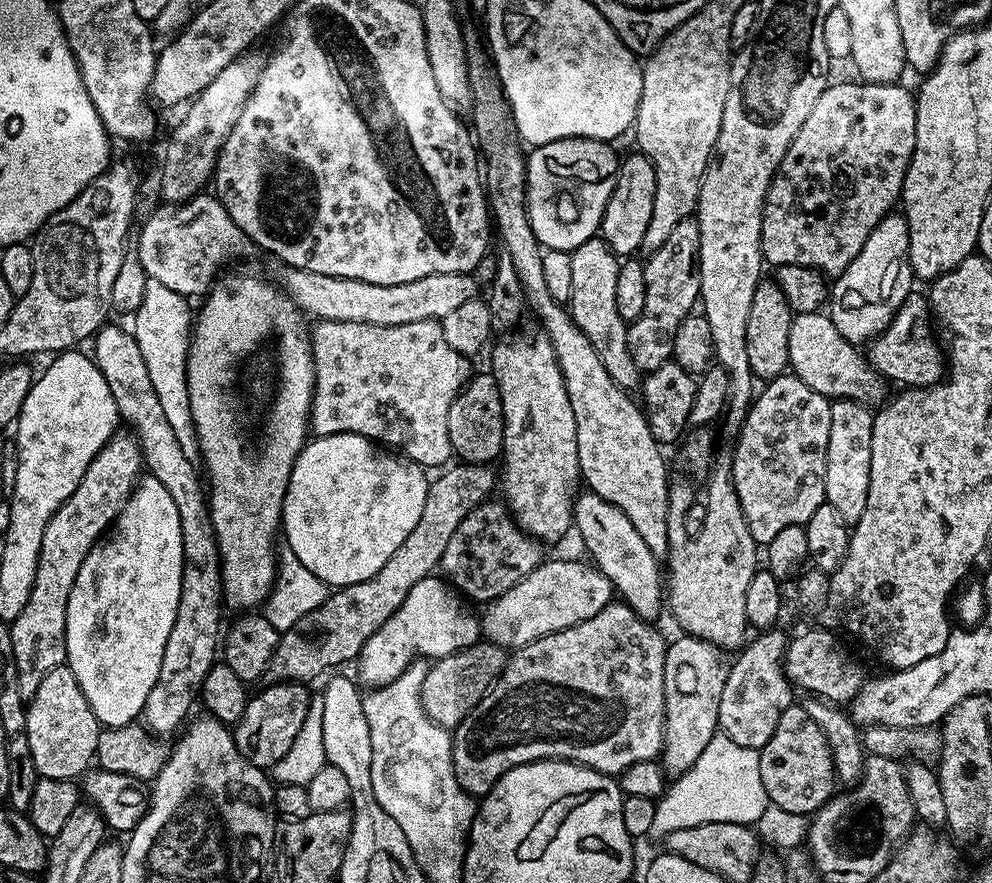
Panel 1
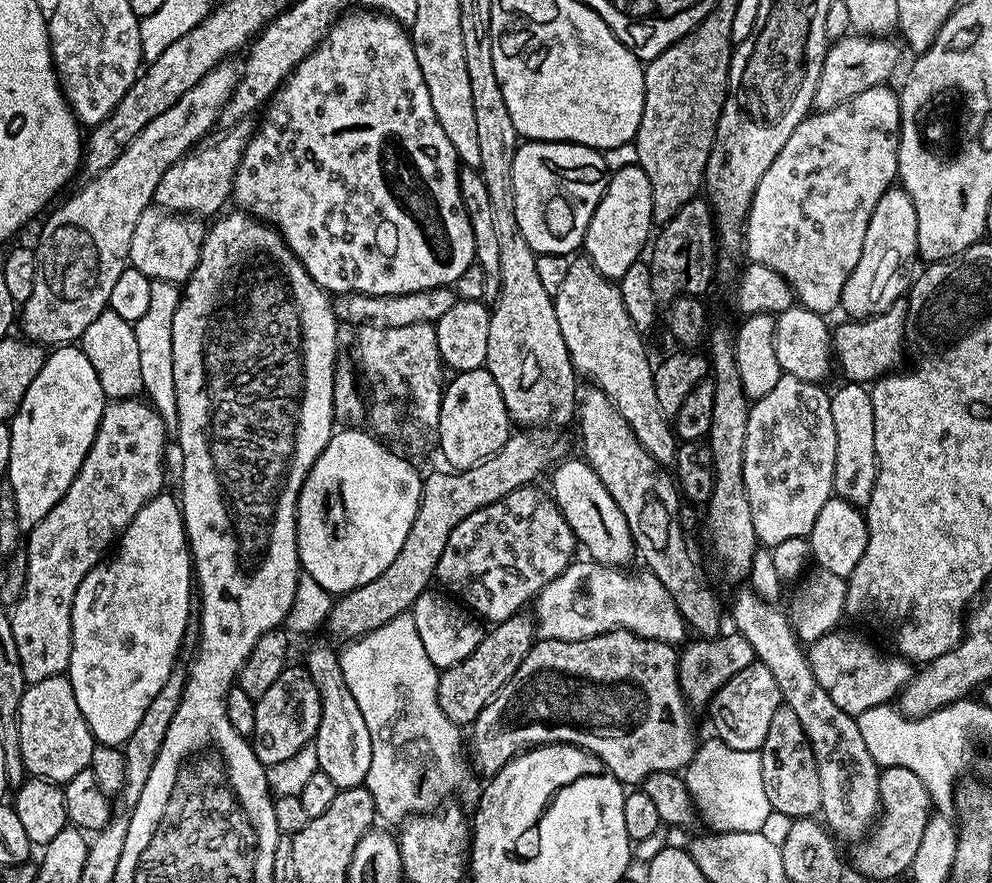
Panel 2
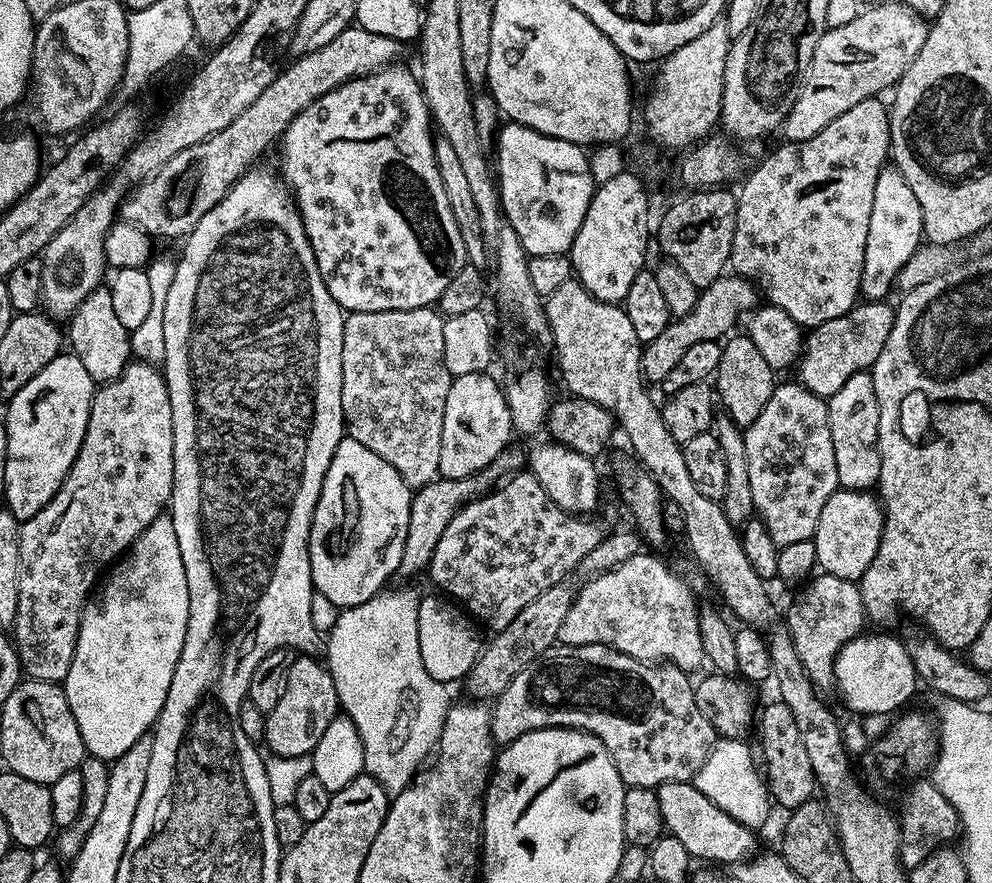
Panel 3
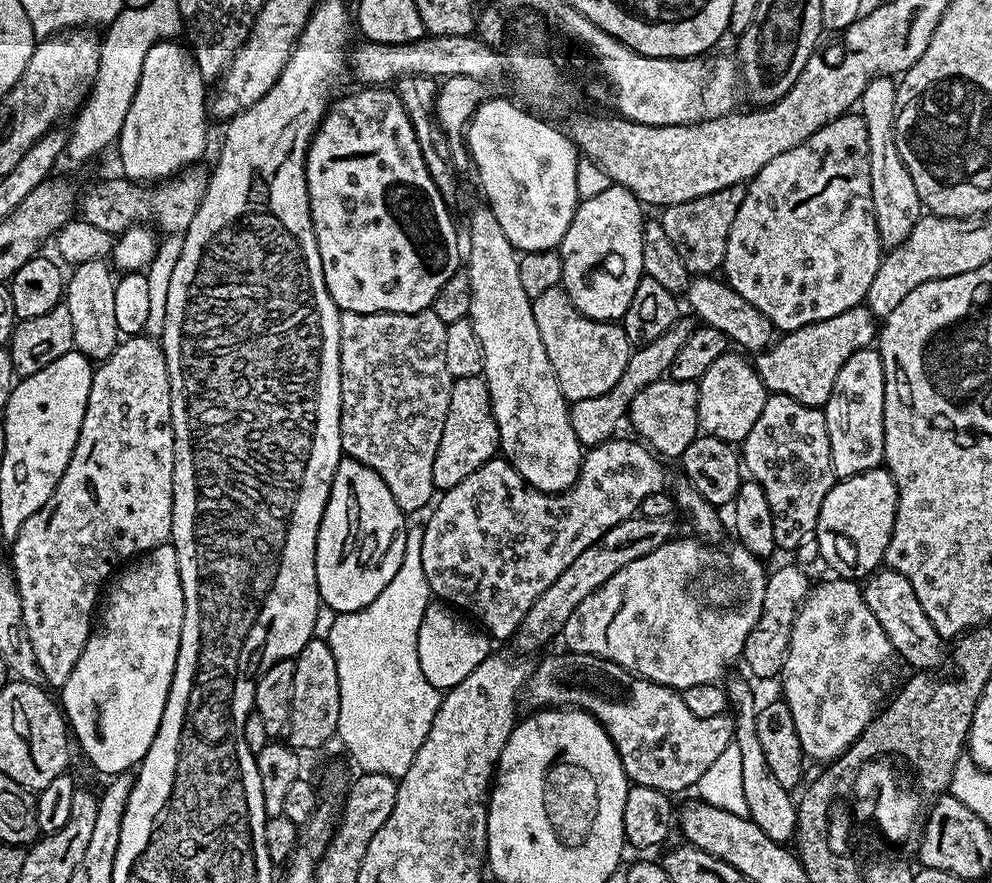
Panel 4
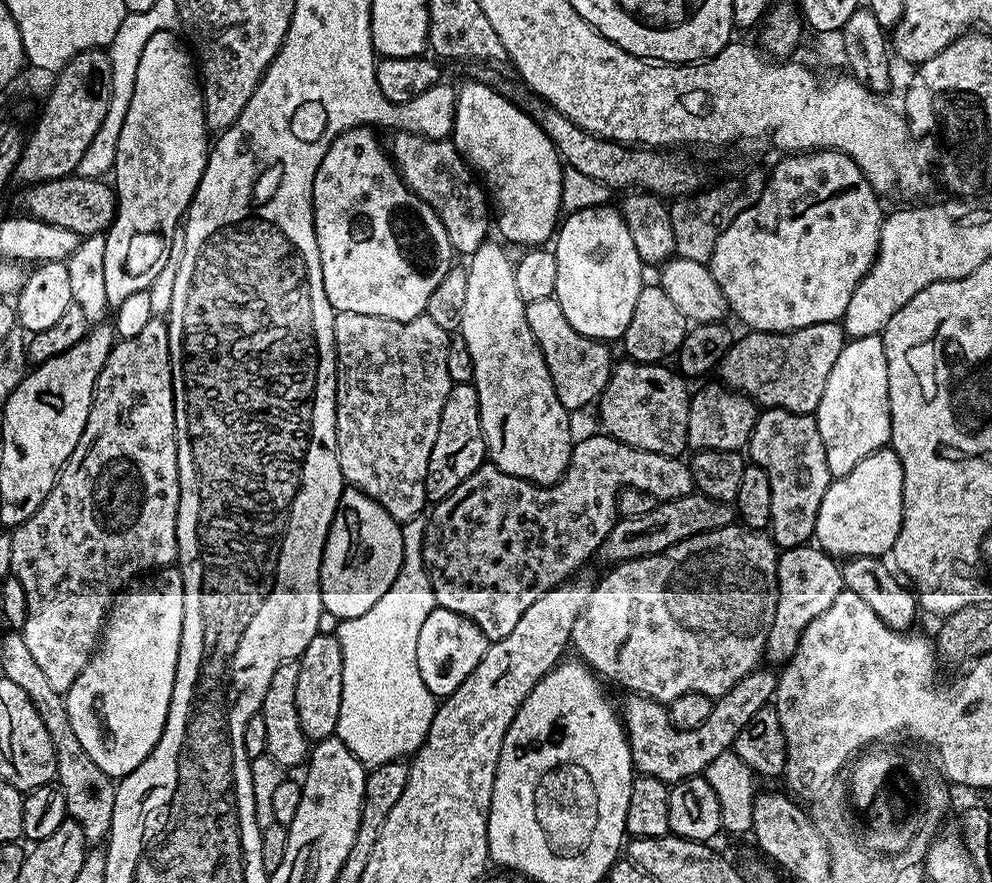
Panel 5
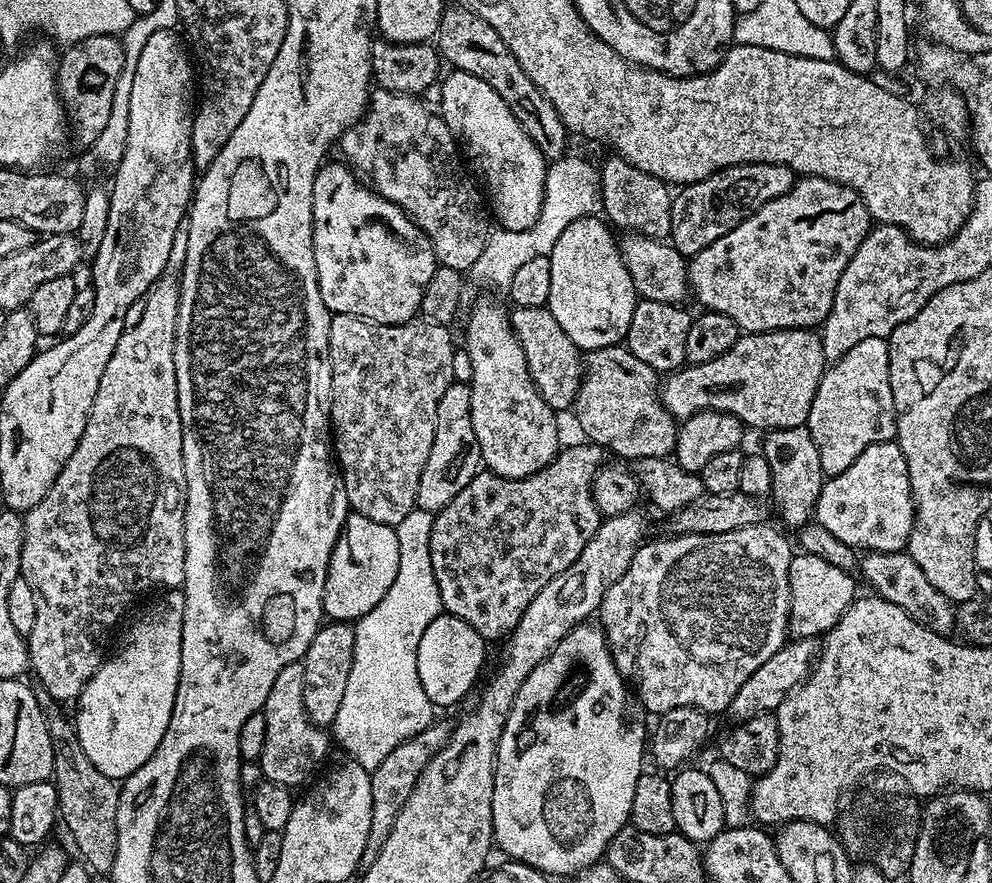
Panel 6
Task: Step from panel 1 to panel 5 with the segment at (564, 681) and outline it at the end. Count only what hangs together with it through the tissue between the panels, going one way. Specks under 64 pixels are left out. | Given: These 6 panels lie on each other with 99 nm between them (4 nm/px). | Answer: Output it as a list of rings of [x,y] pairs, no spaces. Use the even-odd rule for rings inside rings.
[[[764,666],[757,667],[726,694],[719,696],[710,714],[696,728],[675,728],[668,717],[667,707],[659,700],[652,700],[649,696],[625,695],[622,719],[624,730],[628,733],[633,769],[641,776],[653,776],[669,786],[703,774],[718,754],[729,751],[735,745],[746,722],[750,722],[758,710],[769,707],[776,694],[778,676],[775,671],[767,670],[772,671]]]

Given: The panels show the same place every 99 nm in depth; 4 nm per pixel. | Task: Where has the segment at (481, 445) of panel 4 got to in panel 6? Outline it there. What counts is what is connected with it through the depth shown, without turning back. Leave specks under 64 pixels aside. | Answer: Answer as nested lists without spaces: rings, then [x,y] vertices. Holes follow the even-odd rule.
[[[454,382],[446,394],[442,394],[442,402],[438,402],[434,446],[430,446],[430,458],[426,458],[416,495],[416,507],[427,512],[441,512],[447,504],[454,502],[454,494],[464,489],[481,467],[478,438],[474,438],[474,422],[470,422],[471,393],[469,385]]]

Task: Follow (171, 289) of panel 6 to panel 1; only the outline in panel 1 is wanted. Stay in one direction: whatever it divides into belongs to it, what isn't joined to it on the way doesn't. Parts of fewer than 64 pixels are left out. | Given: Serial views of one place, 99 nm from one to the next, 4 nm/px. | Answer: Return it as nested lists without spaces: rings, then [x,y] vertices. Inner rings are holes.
[[[117,434],[98,450],[94,462],[82,474],[82,482],[66,498],[66,502],[52,515],[46,526],[46,534],[42,534],[42,550],[38,554],[38,570],[34,574],[34,586],[30,590],[30,602],[22,609],[22,614],[11,621],[12,645],[14,646],[14,662],[18,670],[18,690],[24,701],[32,696],[42,686],[42,678],[50,674],[50,670],[61,667],[66,660],[66,606],[70,602],[70,590],[74,590],[74,578],[78,578],[78,570],[82,570],[82,562],[86,562],[86,554],[111,529],[116,522],[116,516],[124,509],[128,495],[136,487],[136,481],[142,475],[144,458],[140,454],[140,443],[135,435]]]

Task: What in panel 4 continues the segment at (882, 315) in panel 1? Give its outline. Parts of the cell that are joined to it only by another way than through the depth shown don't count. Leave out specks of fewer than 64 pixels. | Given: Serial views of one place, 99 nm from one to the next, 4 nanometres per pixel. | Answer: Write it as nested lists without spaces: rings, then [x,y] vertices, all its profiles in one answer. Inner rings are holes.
[[[874,77],[860,95],[858,105],[859,115],[864,117],[868,130],[870,194],[874,198],[874,218],[881,241],[888,246],[900,245],[922,215],[914,178],[910,178],[910,170],[906,170],[906,162],[902,162],[896,145],[896,85],[893,77]]]

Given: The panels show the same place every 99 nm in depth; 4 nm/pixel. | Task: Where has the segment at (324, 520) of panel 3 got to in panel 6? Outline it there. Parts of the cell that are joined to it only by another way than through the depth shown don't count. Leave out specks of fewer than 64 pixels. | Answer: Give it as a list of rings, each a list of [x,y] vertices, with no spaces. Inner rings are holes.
[[[349,511],[346,522],[340,531],[338,542],[332,551],[328,577],[324,587],[324,616],[336,622],[355,622],[365,616],[382,598],[386,590],[394,586],[394,574],[398,574],[398,534],[391,524],[379,524],[362,514]]]

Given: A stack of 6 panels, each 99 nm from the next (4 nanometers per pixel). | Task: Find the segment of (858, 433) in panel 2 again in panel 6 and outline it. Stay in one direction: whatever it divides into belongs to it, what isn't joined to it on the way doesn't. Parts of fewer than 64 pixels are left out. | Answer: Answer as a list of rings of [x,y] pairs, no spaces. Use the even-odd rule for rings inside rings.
[[[885,337],[862,338],[858,346],[846,350],[846,354],[842,354],[842,358],[825,371],[814,394],[806,427],[810,438],[814,438],[814,446],[818,446],[818,462],[822,462],[825,477],[842,474],[842,470],[846,470],[846,466],[850,466],[858,454],[862,454],[862,450],[875,444],[887,444],[895,437],[896,407],[894,394],[890,390],[890,358]]]

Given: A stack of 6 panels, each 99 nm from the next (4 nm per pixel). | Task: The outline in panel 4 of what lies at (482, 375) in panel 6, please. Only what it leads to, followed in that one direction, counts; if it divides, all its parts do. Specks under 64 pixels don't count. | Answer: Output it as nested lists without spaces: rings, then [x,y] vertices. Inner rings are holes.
[[[481,206],[474,209],[468,220],[468,240],[466,236],[466,271],[470,278],[468,319],[474,326],[478,342],[482,344],[482,375],[490,390],[490,406],[500,439],[499,451],[512,469],[539,492],[567,492],[575,485],[580,473],[582,445],[574,434],[574,426],[570,426],[569,401],[565,400],[558,386],[550,358],[546,358],[546,346],[542,346],[542,334],[538,334],[538,325],[534,323],[532,299],[526,294],[518,275],[519,261],[518,250],[510,238],[506,238],[491,208]]]

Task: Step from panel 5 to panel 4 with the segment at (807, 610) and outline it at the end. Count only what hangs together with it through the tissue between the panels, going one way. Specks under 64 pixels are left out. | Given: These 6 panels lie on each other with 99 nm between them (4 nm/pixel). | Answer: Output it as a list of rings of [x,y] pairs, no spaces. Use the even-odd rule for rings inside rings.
[[[789,562],[769,575],[766,582],[766,602],[762,602],[762,614],[758,618],[758,626],[754,626],[754,630],[750,630],[750,638],[746,638],[742,657],[743,663],[748,663],[747,671],[753,677],[756,675],[760,680],[775,681],[783,670],[796,611],[800,609],[810,591],[807,574],[803,567]]]

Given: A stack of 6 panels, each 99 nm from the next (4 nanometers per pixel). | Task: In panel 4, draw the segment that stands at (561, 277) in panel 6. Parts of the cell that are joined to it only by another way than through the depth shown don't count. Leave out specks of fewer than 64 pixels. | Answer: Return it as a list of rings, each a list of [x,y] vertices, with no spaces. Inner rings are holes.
[[[611,183],[609,188],[602,190],[600,194],[581,199],[580,203],[577,204],[576,213],[570,222],[570,230],[566,230],[558,251],[562,258],[562,287],[567,292],[570,302],[574,302],[576,309],[586,318],[591,320],[611,320],[613,322],[623,321],[626,310],[630,306],[630,298],[634,298],[634,290],[638,286],[640,277],[644,275],[644,267],[642,266],[642,230],[646,219],[646,213],[644,212],[646,212],[645,205],[641,204],[635,194],[622,184]]]

